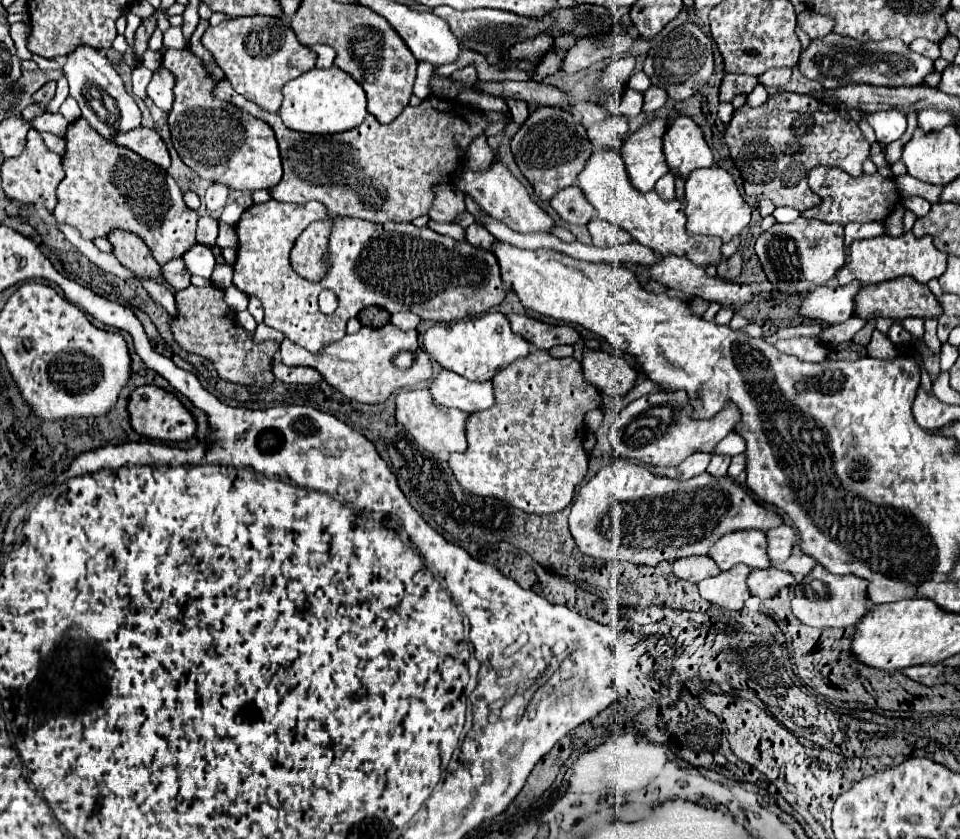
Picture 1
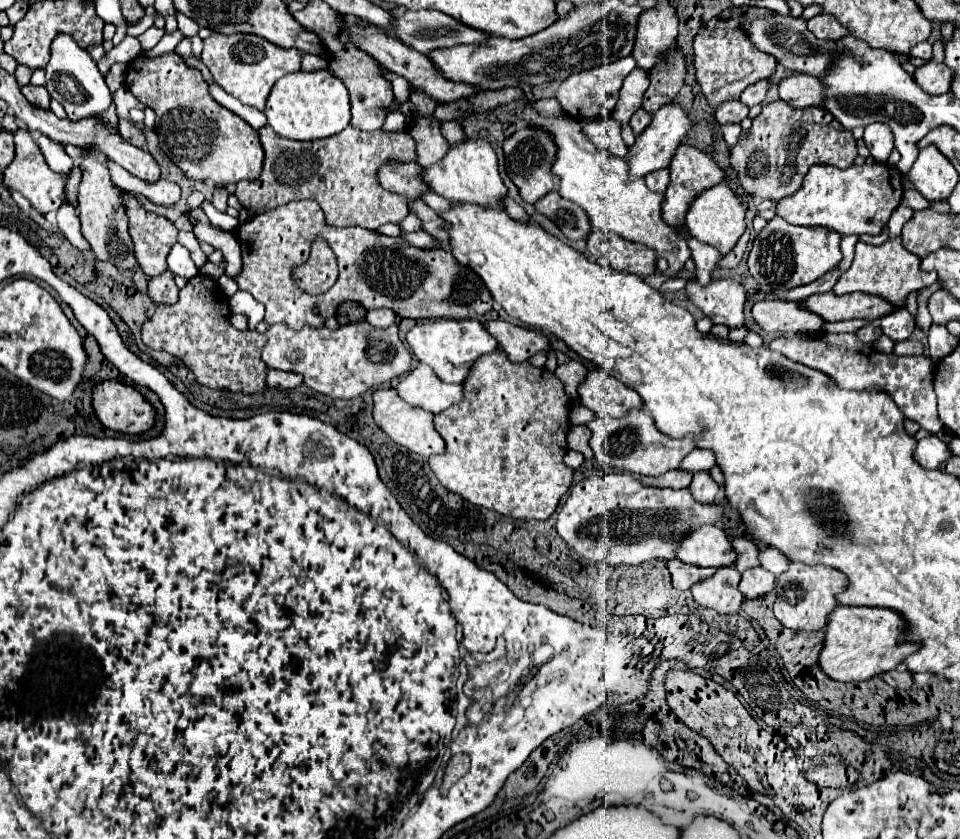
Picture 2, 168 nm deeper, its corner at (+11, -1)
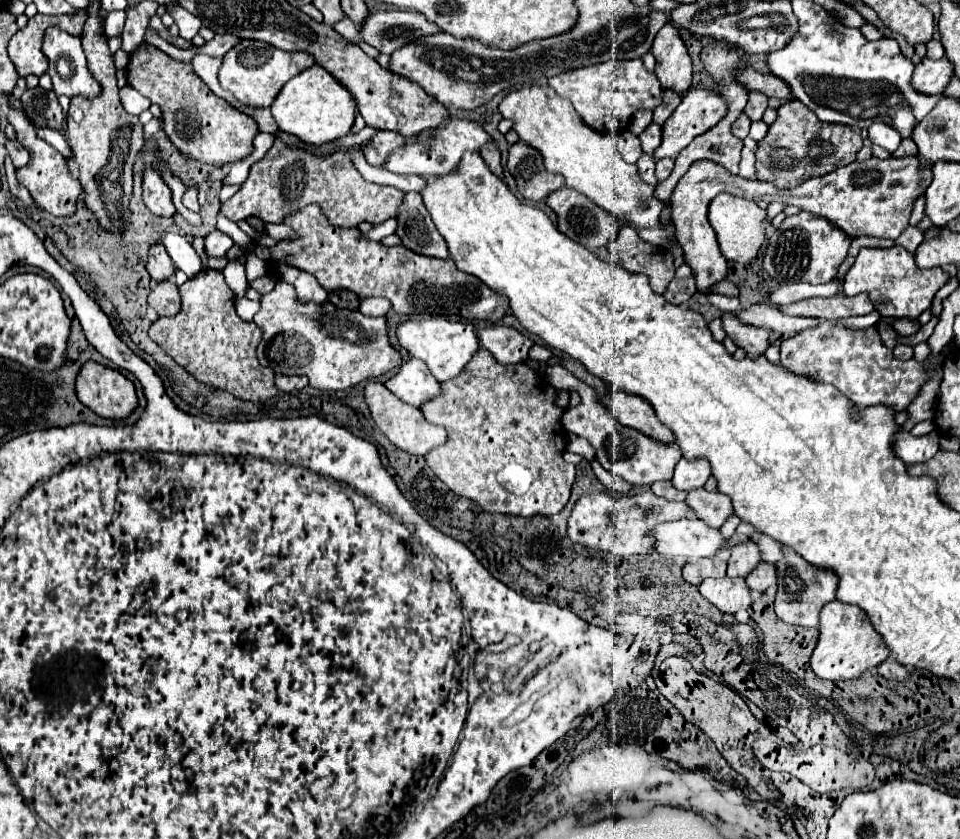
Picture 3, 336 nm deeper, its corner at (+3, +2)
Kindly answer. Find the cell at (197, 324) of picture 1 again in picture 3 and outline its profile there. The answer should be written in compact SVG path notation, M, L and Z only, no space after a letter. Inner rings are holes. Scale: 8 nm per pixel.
M205 269L199 275L187 279L179 287L179 293L183 303L181 311L173 317L159 317L149 327L149 337L201 383L223 389L245 401L267 401L275 397L275 371L271 367L263 367L257 359L257 345L263 339L263 331L255 323L247 323L235 313L235 293L227 287L223 273L215 269Z

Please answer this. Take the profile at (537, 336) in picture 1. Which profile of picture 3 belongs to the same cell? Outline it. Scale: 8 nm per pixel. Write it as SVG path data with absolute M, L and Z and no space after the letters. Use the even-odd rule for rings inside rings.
M489 325L485 329L479 329L477 333L481 347L489 349L493 357L503 365L523 363L527 359L527 351L533 347L533 341L513 327Z

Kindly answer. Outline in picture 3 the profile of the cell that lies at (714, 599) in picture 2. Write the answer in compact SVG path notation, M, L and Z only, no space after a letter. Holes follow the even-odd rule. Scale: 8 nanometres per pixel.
M743 577L705 579L699 585L699 593L723 613L737 613L751 605L749 589Z

